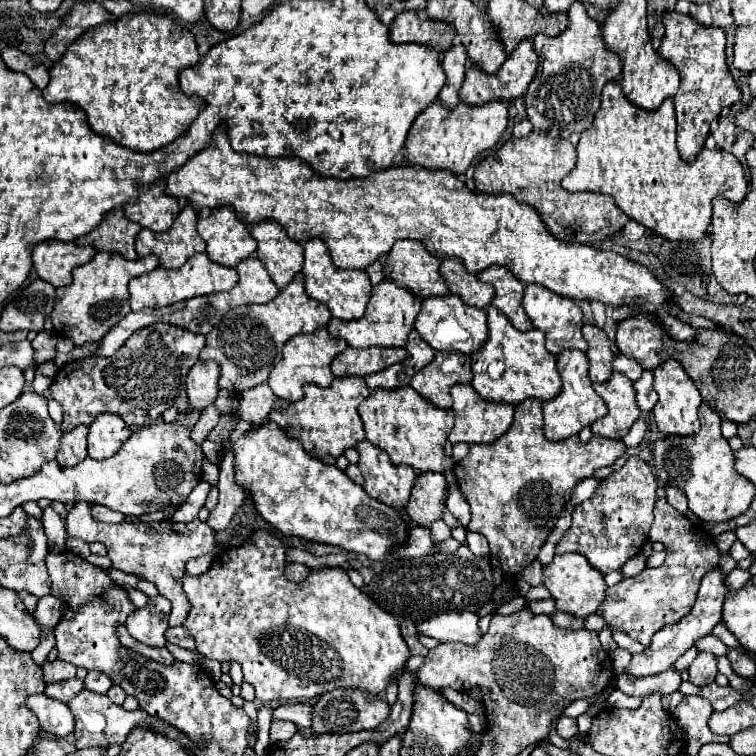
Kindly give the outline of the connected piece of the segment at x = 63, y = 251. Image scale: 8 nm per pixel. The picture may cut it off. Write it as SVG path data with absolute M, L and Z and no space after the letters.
M42 241L38 245L34 245L32 249L32 259L34 259L34 269L40 275L40 279L46 279L48 283L52 283L54 287L64 287L72 281L72 269L80 267L84 263L88 263L92 257L96 255L94 247L86 245L86 247L78 247L72 241Z

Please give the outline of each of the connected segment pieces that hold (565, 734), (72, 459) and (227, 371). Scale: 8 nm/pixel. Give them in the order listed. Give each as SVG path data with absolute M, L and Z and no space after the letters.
M562 715L562 717L558 719L558 725L556 725L556 733L558 733L562 739L570 739L570 737L578 735L578 725L576 725L576 719Z
M78 425L70 433L64 433L56 461L60 465L78 465L88 455L86 453L86 435L88 435L86 425Z
M298 273L276 299L262 305L242 305L232 309L208 335L200 361L216 361L220 365L220 389L242 393L264 383L272 367L282 359L284 343L294 335L314 333L330 321L326 305L310 299L304 291L304 275Z

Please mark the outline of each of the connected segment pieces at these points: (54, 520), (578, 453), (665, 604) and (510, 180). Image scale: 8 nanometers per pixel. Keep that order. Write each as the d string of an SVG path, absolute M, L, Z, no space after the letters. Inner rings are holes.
M52 507L44 509L42 525L46 529L46 537L48 537L50 549L52 551L64 551L64 521Z
M526 399L526 401L522 401L522 403L516 407L512 427L510 427L510 429L508 429L500 439L496 439L494 443L470 445L470 453L468 453L460 463L456 463L454 473L456 473L458 487L460 487L460 491L464 493L466 501L470 503L470 511L472 511L472 519L470 519L470 523L468 523L468 531L482 533L482 535L488 539L488 543L490 543L490 564L494 575L494 588L499 586L503 581L509 580L510 578L512 579L514 575L516 577L518 573L526 567L526 563L530 563L530 561L534 561L534 559L538 557L540 547L546 543L548 535L554 531L554 521L560 517L560 513L562 513L564 505L570 501L570 495L572 495L574 487L576 487L582 479L592 477L596 469L612 465L612 463L614 463L618 457L622 457L624 453L626 453L626 445L624 445L624 441L622 441L622 439L616 439L616 441L614 441L614 439L602 439L602 437L597 435L594 435L588 443L582 443L578 437L568 437L568 439L564 439L564 441L550 441L550 439L546 439L546 437L544 437L544 433L542 433L542 401L540 401L540 399Z
M666 499L656 501L654 523L648 537L650 541L664 543L668 553L666 561L656 569L646 567L642 573L608 587L606 601L596 611L596 615L600 615L612 629L626 633L644 647L650 645L650 639L656 631L660 631L664 625L680 621L692 609L702 577L718 569L722 557L712 535L694 527L686 515L678 513Z
M532 131L528 137L522 139L510 137L494 155L476 163L474 171L476 189L480 193L490 195L500 195L504 191L512 193L518 201L524 201L538 211L540 219L558 241L592 245L624 229L630 217L620 207L616 207L614 199L610 199L608 195L568 193L566 189L562 189L560 181L568 175L570 169L574 168L576 158L576 149L568 139L550 137L546 131L544 133ZM594 235L606 235L606 237L594 237Z

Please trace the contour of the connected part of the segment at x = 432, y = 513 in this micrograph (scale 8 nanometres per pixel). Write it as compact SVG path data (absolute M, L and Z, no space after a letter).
M420 473L406 505L408 517L422 527L440 521L446 509L446 479L442 473Z

